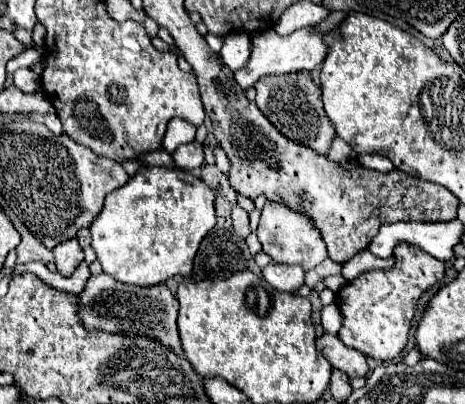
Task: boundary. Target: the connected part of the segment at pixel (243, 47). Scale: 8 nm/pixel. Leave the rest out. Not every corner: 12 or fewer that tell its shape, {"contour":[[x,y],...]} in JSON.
{"contour":[[231,31],[219,57],[231,71],[249,59],[249,33]]}

